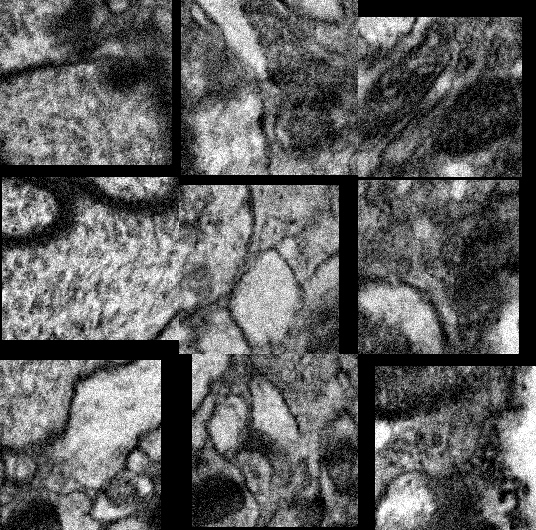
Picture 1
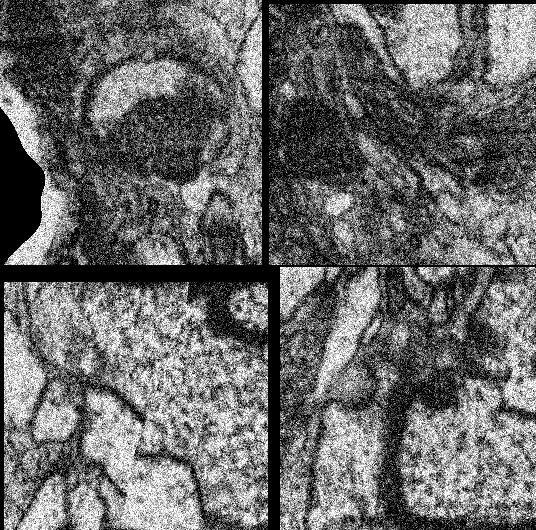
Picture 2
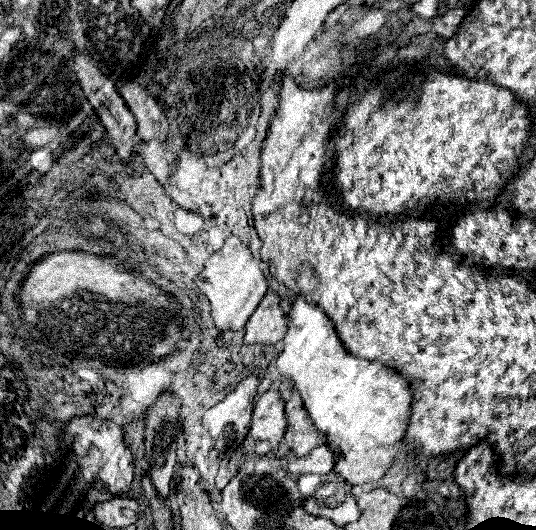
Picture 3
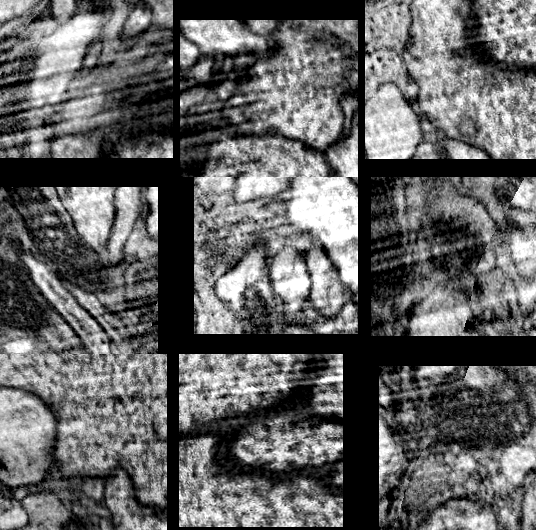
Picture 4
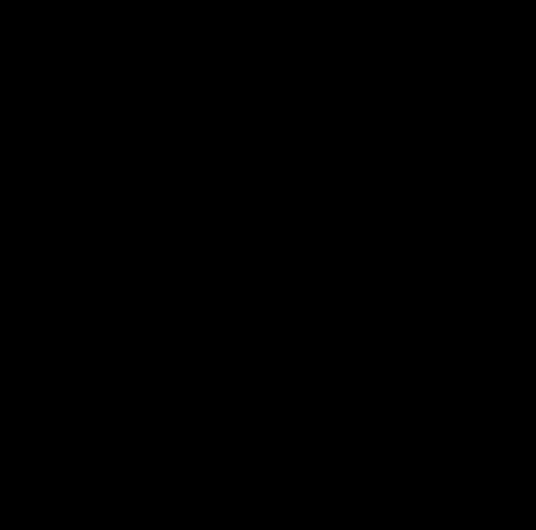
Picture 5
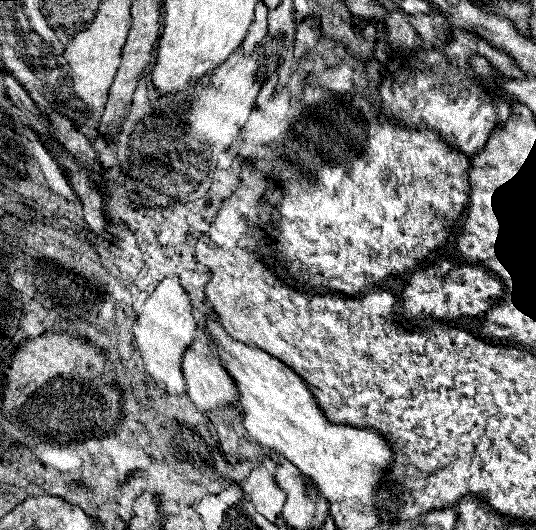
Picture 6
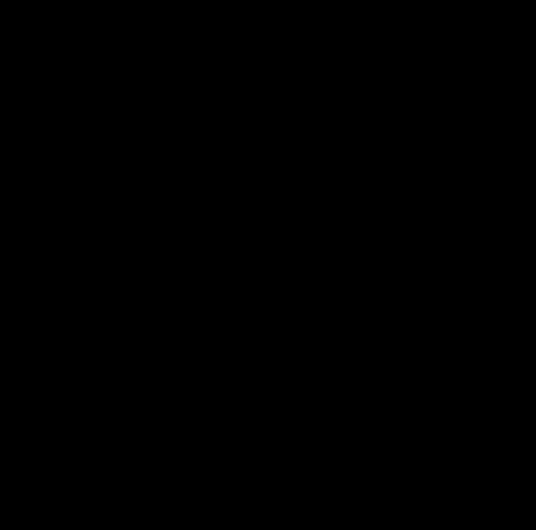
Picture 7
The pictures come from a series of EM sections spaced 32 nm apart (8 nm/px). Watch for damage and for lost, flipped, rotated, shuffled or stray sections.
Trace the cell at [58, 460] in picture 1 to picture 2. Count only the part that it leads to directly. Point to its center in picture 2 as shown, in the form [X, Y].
[157, 498]

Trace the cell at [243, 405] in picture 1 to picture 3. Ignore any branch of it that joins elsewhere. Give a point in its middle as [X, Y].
[268, 424]

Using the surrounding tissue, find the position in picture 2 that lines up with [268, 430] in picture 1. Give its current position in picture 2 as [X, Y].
[50, 522]

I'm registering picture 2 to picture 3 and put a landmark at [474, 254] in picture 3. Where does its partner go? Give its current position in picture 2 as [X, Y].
[241, 325]

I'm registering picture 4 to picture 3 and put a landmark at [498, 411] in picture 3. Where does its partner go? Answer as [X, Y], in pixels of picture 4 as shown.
[124, 437]

